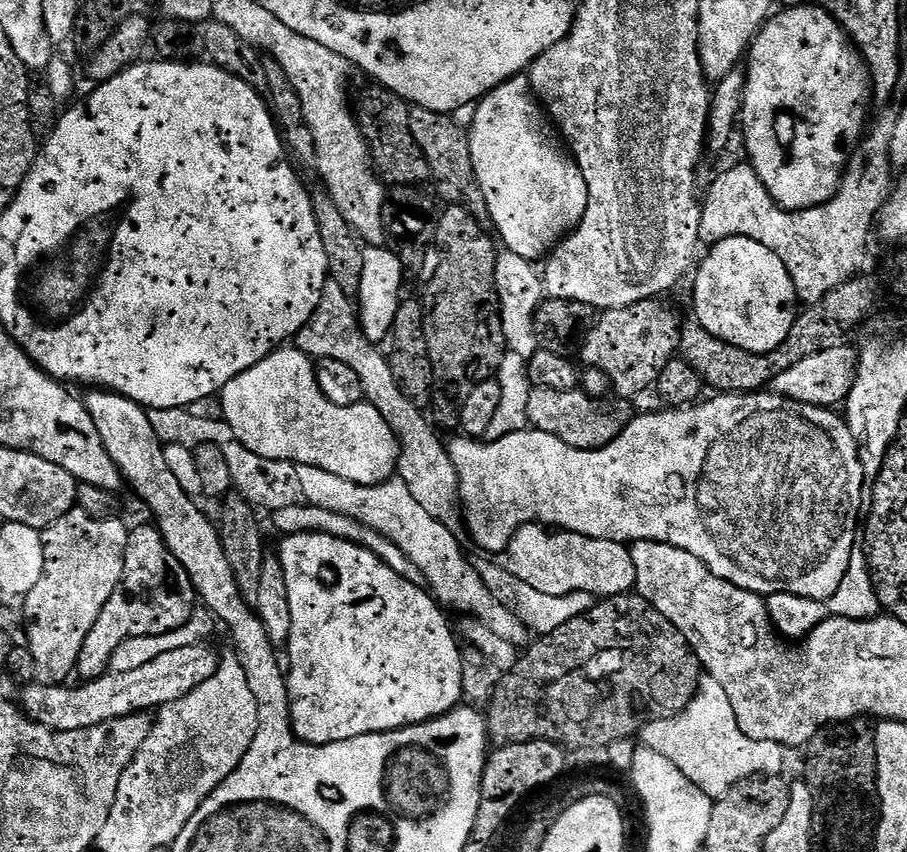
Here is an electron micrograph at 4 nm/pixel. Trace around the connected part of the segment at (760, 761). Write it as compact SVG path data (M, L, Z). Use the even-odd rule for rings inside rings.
M707 674L701 675L700 685L686 710L669 720L650 722L640 731L638 740L643 747L658 750L662 758L670 758L690 782L713 800L720 799L738 782L751 776L779 776L785 771L786 749L774 742L746 738L738 726L738 718L734 718L734 706L730 706L726 690Z

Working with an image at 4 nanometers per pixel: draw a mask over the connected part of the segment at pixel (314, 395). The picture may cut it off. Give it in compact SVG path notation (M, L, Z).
M281 346L262 362L258 362L258 366L238 374L238 378L231 380L224 391L219 393L218 399L222 419L230 424L238 441L262 458L318 466L318 470L338 474L338 478L346 478L346 482L358 482L362 486L385 484L397 475L400 442L386 418L382 418L382 414L367 402L354 406L334 406L334 402L322 394L322 386L318 386L313 357L295 346Z

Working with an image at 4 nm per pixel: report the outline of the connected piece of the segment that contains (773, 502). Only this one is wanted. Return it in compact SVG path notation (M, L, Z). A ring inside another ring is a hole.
M729 392L716 394L713 397L713 400L705 399L691 406L672 406L664 410L668 412L648 412L645 416L633 415L630 425L632 457L629 460L619 460L612 453L611 447L595 448L592 452L582 450L562 442L562 438L554 438L554 434L535 430L512 433L492 443L465 436L449 439L446 447L459 478L462 516L466 521L467 535L470 534L476 539L478 547L485 548L493 554L505 551L511 545L516 533L524 525L533 522L540 526L551 526L556 530L577 532L590 538L613 540L619 544L628 544L637 540L666 542L670 546L678 546L678 550L686 550L694 554L694 558L698 558L711 572L718 574L718 578L765 598L776 593L789 592L806 599L829 600L841 591L839 588L843 586L844 579L849 579L854 553L858 548L858 525L862 520L860 499L863 496L865 499L866 496L866 479L862 462L859 460L859 446L856 444L851 424L841 413L839 416L839 411L799 404L790 398L775 394Z

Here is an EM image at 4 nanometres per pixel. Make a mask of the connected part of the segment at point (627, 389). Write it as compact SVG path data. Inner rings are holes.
M653 298L634 306L601 311L580 347L579 363L588 368L601 368L612 379L617 397L633 398L642 395L647 388L648 391L655 389L666 362L680 352L682 316L664 302Z

